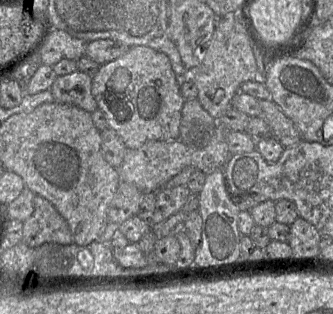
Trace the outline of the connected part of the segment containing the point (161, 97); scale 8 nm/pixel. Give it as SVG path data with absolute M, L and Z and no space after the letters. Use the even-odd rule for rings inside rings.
M149 46L130 47L119 58L100 66L92 77L92 95L104 113L108 127L117 133L128 149L138 149L149 141L174 141L180 137L185 99L170 59L163 52ZM121 105L126 111L122 111L122 118Z

